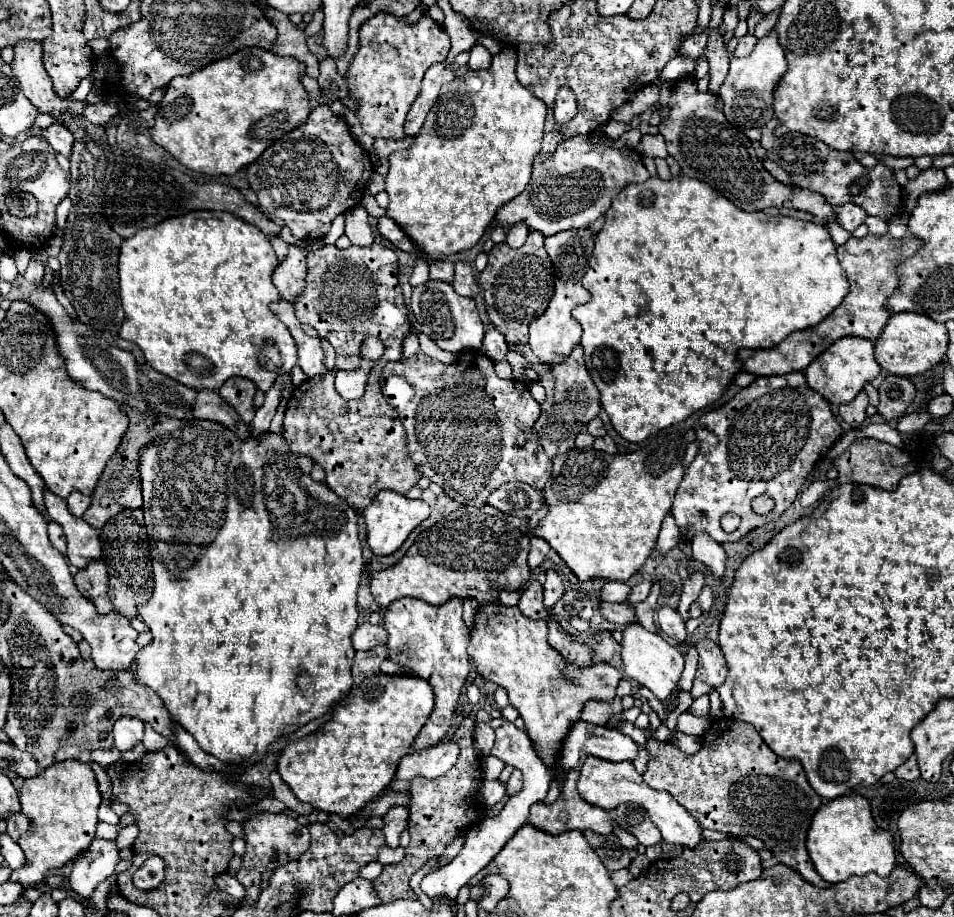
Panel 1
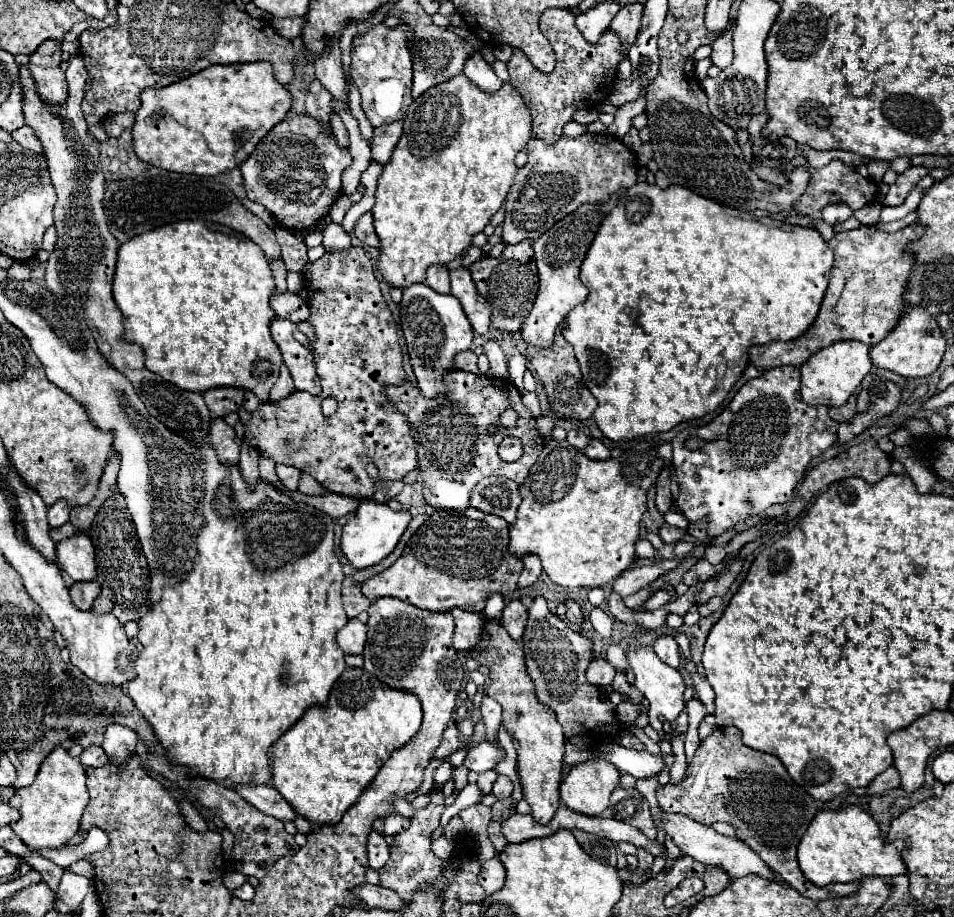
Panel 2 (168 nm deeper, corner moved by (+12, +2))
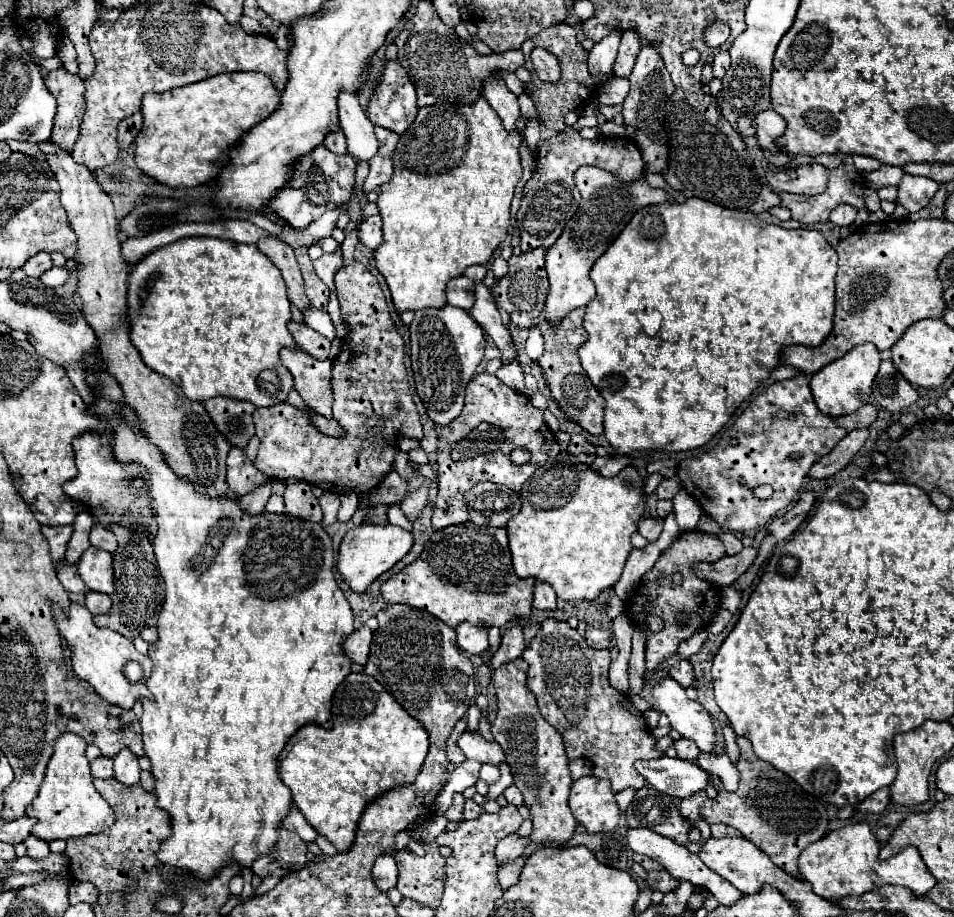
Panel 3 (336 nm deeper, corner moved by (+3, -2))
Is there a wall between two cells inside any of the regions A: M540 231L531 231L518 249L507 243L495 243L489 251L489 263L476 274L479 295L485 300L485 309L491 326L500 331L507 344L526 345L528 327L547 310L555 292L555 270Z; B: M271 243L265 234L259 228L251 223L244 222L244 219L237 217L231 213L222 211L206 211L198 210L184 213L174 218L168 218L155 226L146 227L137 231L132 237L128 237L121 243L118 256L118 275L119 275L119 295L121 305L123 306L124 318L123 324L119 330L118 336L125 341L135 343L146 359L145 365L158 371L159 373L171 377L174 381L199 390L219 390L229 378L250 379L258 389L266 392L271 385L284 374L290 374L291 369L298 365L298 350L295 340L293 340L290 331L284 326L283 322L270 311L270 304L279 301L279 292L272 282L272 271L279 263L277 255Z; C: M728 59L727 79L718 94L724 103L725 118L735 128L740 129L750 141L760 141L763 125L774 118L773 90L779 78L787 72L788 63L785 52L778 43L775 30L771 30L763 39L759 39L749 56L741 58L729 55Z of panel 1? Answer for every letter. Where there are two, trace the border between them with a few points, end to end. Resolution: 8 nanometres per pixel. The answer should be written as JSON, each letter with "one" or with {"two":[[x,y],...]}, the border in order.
{"A":"one","B":"one","C":"one"}

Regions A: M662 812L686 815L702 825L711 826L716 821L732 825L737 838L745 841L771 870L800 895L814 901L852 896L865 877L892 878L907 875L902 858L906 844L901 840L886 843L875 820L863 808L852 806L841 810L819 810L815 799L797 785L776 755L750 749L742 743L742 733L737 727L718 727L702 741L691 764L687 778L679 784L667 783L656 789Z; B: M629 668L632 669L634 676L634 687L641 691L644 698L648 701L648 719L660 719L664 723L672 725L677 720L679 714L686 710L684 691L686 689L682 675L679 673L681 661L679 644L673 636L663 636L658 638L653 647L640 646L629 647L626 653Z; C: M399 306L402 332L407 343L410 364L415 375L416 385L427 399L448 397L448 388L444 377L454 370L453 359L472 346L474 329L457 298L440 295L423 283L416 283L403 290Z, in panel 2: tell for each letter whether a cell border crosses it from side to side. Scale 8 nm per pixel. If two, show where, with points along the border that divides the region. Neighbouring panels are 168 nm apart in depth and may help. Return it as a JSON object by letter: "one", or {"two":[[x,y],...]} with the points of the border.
{"A":{"two":[[819,810],[796,846],[798,868],[818,886],[859,881]]},"B":{"two":[[652,647],[653,651],[664,662],[678,670]]},"C":"one"}

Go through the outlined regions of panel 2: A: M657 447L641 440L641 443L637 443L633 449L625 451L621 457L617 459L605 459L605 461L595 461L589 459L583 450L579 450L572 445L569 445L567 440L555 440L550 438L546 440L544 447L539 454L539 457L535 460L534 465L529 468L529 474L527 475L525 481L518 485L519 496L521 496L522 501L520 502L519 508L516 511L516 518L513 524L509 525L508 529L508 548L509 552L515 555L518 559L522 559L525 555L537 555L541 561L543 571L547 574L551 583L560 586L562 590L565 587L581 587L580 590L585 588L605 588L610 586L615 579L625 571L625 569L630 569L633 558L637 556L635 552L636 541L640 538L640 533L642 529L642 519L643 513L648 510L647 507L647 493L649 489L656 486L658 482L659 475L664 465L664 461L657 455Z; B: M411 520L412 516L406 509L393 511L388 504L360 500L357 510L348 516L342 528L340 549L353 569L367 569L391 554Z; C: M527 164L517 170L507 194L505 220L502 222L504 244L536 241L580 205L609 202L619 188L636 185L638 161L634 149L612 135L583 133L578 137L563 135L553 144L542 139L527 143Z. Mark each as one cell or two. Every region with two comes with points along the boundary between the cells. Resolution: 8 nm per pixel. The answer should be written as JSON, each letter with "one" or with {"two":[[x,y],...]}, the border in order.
{"A":"one","B":"one","C":"one"}

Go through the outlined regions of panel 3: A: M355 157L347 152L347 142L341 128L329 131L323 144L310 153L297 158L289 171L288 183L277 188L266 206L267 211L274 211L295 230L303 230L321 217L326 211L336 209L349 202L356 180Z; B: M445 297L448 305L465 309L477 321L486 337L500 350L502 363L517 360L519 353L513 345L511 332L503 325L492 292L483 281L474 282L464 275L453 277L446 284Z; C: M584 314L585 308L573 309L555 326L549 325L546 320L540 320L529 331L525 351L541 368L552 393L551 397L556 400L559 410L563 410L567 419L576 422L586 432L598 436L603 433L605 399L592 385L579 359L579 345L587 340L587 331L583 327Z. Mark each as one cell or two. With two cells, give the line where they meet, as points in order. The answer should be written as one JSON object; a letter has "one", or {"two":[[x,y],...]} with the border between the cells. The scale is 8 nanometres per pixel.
{"A":{"two":[[322,144],[337,154],[346,152]]},"B":{"two":[[475,282],[472,285],[474,300],[468,309],[469,311]]},"C":{"two":[[537,325],[543,341],[543,349],[536,359],[537,361]]}}

